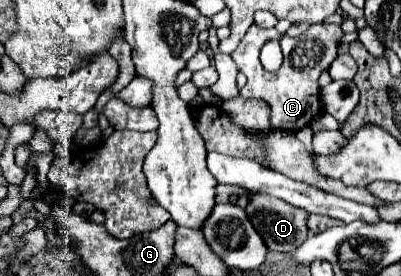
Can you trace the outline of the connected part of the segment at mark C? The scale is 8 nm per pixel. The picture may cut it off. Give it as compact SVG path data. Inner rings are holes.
M252 24L248 28L246 36L242 38L240 46L232 52L232 58L238 64L240 72L246 74L246 78L248 78L248 84L240 90L240 96L242 98L262 98L264 102L272 102L274 128L290 130L290 132L302 130L322 112L318 76L326 68L330 68L330 64L338 56L340 36L342 36L340 24L314 24L298 38L290 38L276 30L266 30L266 28ZM272 38L276 38L280 42L282 52L284 52L284 64L280 66L278 72L268 72L260 64L260 50Z

